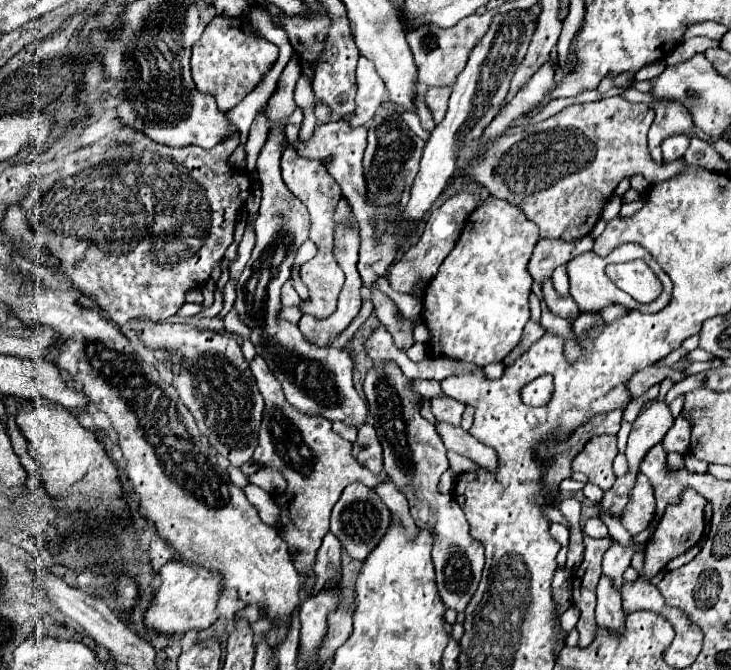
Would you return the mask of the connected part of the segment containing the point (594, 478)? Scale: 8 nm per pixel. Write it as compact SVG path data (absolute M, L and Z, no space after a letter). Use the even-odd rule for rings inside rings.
M595 435L585 445L583 453L579 453L573 459L571 469L585 473L589 483L607 491L611 487L611 461L615 459L615 455L617 455L615 437L613 435Z

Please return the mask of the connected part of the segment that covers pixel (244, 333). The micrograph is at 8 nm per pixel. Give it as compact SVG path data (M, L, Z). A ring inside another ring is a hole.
M231 309L223 321L225 321L225 331L227 333L241 335L241 337L249 337L251 335L251 329L243 321L239 321L239 317L235 315L235 309Z

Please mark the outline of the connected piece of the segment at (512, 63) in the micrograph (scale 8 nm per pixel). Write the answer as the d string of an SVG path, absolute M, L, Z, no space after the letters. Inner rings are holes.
M527 11L497 13L493 17L487 33L471 49L467 65L459 73L453 93L449 97L447 115L433 129L429 141L425 143L421 167L413 181L411 199L405 209L409 225L417 225L429 213L433 201L439 197L439 193L447 185L451 173L455 171L459 151L463 147L467 147L471 141L479 139L479 135L483 133L483 127L487 127L487 123L491 123L491 119L497 115L501 103L505 101L505 95L509 93L509 85L511 85L511 79L513 79L517 67L527 55L527 47L533 39L535 27L537 27L537 23Z

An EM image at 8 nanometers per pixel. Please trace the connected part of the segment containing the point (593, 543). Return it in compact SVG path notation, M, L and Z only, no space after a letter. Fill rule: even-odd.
M585 535L583 543L583 561L573 573L573 603L581 611L577 623L579 645L587 645L591 641L591 635L595 635L595 587L601 577L601 557L603 551L607 551L611 539L593 539Z

